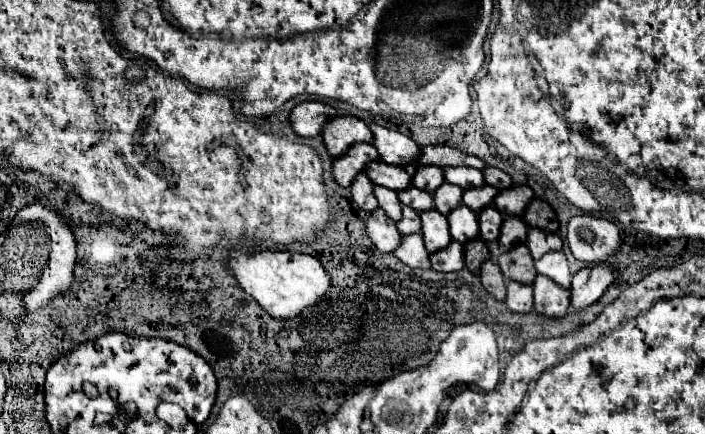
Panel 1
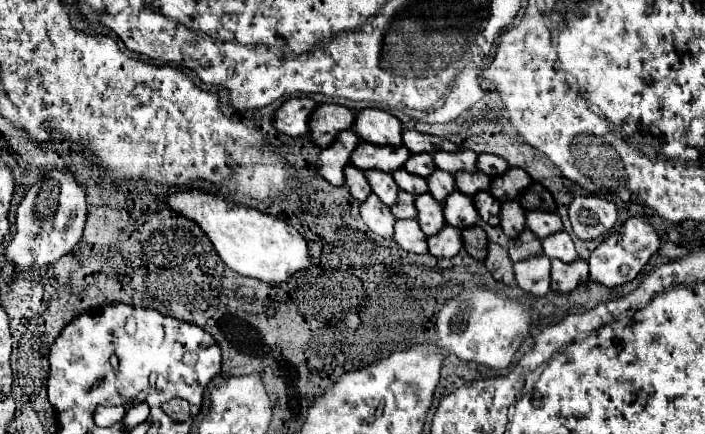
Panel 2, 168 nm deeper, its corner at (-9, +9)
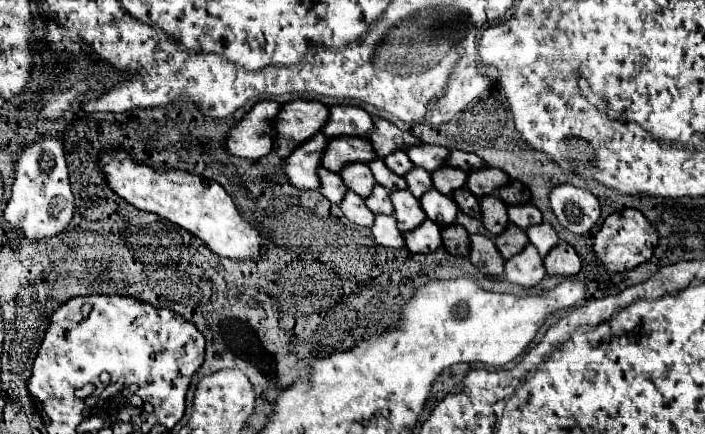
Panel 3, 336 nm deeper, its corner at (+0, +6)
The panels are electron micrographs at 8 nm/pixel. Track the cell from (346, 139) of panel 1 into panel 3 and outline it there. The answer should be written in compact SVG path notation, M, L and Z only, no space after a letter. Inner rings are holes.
M292 101L282 105L282 113L276 119L276 151L286 159L294 149L298 149L304 141L308 141L312 135L324 129L324 125L330 119L330 109L318 101Z

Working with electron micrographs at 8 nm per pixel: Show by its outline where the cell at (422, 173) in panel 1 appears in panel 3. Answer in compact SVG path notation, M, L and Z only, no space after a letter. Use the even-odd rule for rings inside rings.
M406 151L392 153L390 157L384 159L384 163L386 163L388 169L392 169L394 173L398 173L398 175L402 175L402 177L404 177L408 171L414 169L414 163L410 161L410 157L406 157Z

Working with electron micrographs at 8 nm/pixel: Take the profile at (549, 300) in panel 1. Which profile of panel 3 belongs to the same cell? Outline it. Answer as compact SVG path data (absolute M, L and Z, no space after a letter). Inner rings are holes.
M568 243L556 245L550 255L544 257L544 267L548 275L578 275L580 273L580 257Z

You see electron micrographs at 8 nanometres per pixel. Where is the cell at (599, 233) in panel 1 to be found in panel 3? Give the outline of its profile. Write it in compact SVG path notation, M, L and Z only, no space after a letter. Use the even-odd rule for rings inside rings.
M574 185L554 187L550 193L550 207L560 225L576 235L586 235L600 219L598 199Z

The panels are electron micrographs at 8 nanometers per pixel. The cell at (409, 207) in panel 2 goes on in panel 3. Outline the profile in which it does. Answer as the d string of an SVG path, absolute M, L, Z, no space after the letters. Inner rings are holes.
M376 185L372 195L366 197L366 205L370 207L370 211L384 213L384 215L394 215L394 205L390 201L390 191L386 191L382 185Z

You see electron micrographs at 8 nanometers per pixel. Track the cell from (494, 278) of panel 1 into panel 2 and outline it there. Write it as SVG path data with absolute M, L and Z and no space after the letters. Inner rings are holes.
M489 244L489 254L485 258L485 266L487 270L493 274L495 280L503 282L503 284L515 284L513 278L513 262L507 254L507 250L499 244Z

